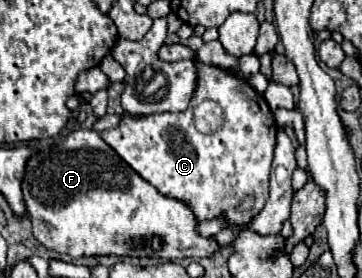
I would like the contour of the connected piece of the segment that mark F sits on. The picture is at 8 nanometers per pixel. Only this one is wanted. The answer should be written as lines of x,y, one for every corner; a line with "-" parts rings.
76,130
64,142
42,148
28,160
24,180
24,202
32,220
36,240
60,254
70,256
150,256
160,260
206,258
220,250
214,238
198,234
198,218
182,200
160,194
140,174
136,174
96,130

